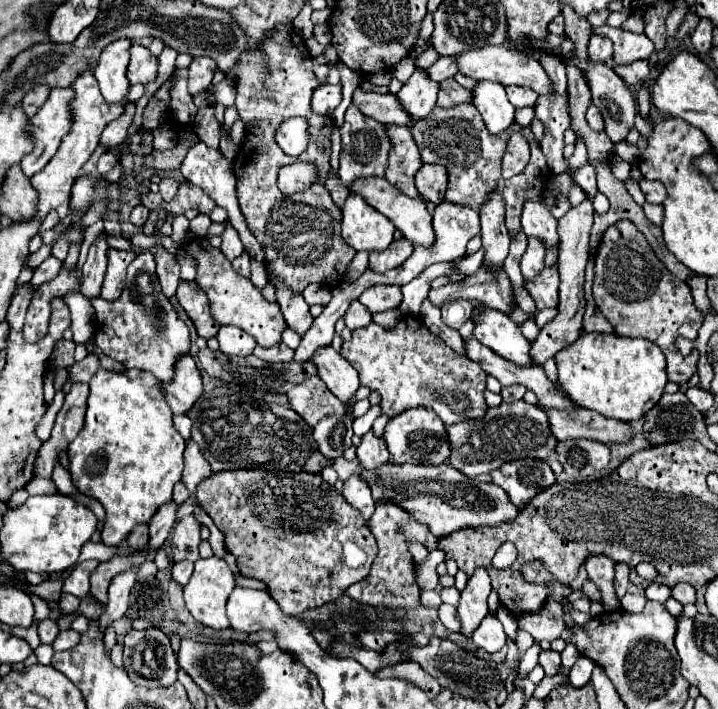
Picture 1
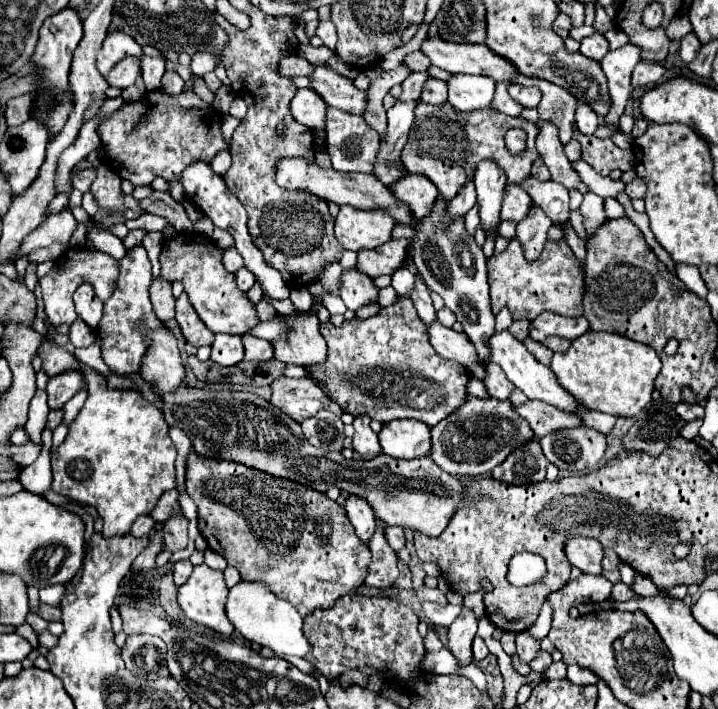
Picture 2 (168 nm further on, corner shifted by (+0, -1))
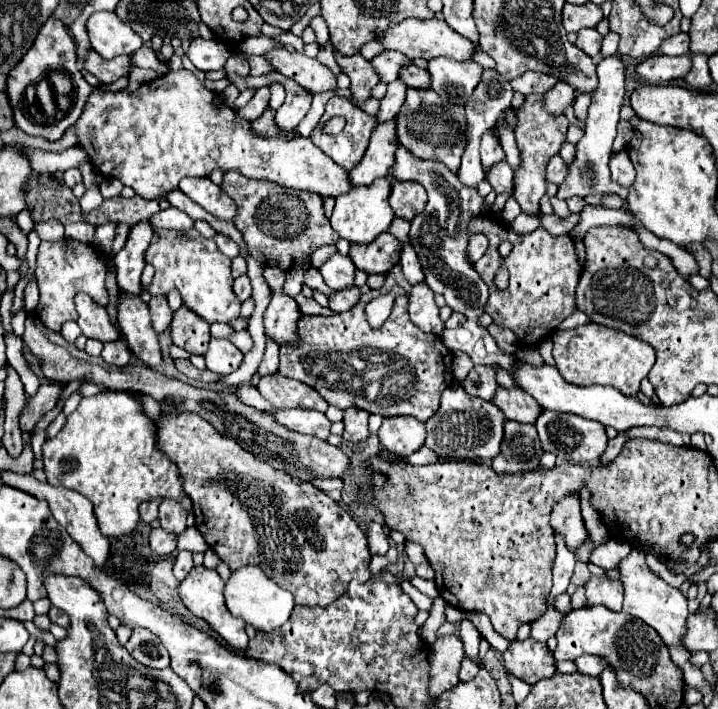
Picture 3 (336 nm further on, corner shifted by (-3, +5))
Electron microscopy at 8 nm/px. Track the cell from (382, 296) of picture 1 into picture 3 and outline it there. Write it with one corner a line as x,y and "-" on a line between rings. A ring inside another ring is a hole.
335,253
333,257
329,257
319,269
317,269
323,277
323,281
333,289
347,289
353,285
353,275
355,275
355,265
351,265
349,257

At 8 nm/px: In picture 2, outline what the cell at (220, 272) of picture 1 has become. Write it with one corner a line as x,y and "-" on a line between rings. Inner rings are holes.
192,231
192,233
178,233
166,239
160,255
160,265
164,279
184,283
184,291
188,293
196,313
210,331
246,335
252,327
260,323
256,305
248,299
244,291
236,287
234,275
228,273
222,265
222,251
214,245
210,237

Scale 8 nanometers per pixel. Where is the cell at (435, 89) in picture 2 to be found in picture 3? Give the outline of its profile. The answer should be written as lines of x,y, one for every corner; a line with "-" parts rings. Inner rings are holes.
405,65
399,71
399,79
409,85
409,87
419,87
419,89
427,89
427,71
419,69
415,65

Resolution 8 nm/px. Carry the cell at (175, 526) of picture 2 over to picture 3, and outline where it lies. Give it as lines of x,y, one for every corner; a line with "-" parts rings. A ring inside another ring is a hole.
163,499
163,503
159,505
159,521
161,521
161,527
167,529
167,531
173,531
173,533
183,533
185,531
185,519
187,519
187,511
181,507
179,501
173,501
173,499

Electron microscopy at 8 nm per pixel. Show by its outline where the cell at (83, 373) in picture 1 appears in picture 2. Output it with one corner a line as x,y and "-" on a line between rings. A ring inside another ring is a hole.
78,369
64,371
56,377
50,377
46,393
48,393
48,405
50,409
60,409
74,393
78,393
84,385
84,375

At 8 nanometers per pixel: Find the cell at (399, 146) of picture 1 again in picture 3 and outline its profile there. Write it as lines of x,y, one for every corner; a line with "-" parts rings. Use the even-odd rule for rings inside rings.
337,49
333,53
335,53
335,61
341,67
341,71
351,79
349,89
353,91
353,97
357,101
369,99
371,87
379,83
379,79
375,77
373,65
363,55
349,55
347,57
347,55
341,55

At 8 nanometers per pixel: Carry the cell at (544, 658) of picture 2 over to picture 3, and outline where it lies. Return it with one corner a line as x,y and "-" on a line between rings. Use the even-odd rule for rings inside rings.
531,637
525,641
511,641
507,651
503,651
503,667
507,675
513,675
529,685
535,685
537,681
549,679
557,673
549,647

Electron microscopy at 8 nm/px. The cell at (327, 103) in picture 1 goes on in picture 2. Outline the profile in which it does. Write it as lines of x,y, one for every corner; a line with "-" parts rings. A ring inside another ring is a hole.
300,89
296,93
296,99
292,99
292,117
300,123
304,123
310,129
326,129
326,101
312,89

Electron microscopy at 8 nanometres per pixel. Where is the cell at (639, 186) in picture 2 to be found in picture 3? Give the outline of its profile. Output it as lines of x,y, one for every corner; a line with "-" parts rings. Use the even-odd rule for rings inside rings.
621,149
619,153
611,155
609,169
611,169
613,181
617,181
623,187
631,187
631,181
635,179
635,169
633,169
633,165
631,165
629,155
627,155
625,149

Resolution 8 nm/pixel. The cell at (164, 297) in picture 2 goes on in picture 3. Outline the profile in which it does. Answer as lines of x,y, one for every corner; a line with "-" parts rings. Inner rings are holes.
153,297
149,301
149,311
151,311
151,325
153,325
155,333
165,331
171,323
171,315
173,315
173,311
167,305
167,299
165,297

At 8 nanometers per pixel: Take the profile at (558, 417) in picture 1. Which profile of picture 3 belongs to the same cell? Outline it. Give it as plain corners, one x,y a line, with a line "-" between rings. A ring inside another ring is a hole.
497,387
491,403
503,411
505,419
517,423
533,423
535,417
539,417
539,409
541,409
541,405
527,391
519,387
511,387
511,389

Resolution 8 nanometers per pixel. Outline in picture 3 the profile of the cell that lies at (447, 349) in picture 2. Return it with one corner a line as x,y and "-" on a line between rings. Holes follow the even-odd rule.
417,283
409,291
409,305
407,305
411,321
425,333
441,335
445,329
443,321
439,319
439,307
433,301
433,291
427,287
427,283

